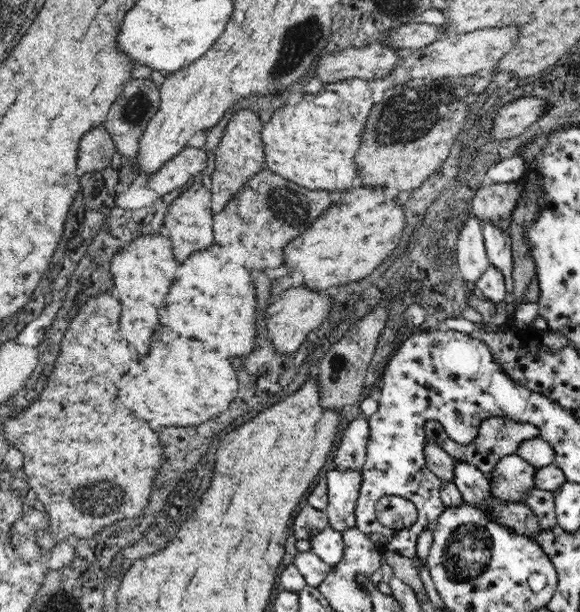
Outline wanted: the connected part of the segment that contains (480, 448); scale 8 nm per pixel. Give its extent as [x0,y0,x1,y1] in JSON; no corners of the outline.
[423,415,540,475]

